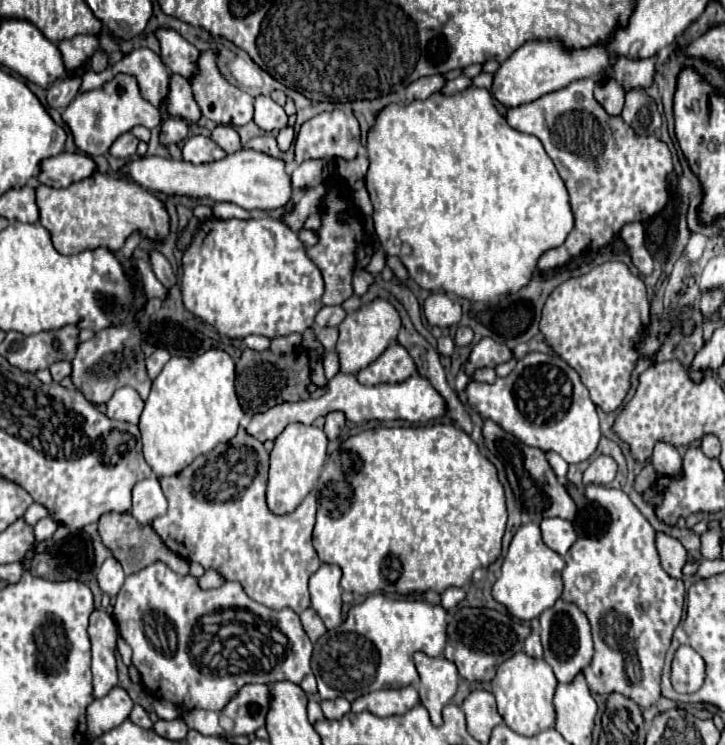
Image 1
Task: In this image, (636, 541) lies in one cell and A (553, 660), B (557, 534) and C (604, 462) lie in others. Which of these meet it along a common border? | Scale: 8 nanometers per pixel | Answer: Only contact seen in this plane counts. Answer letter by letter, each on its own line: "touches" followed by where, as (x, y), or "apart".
A: touches (589, 624)
B: touches (570, 547)
C: touches (597, 484)

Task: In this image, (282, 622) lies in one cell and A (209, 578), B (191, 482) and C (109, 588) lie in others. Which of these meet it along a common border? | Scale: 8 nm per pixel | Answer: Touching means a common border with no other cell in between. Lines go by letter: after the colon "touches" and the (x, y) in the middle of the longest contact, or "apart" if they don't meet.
A: touches (208, 589)
B: touches (258, 601)
C: touches (121, 587)

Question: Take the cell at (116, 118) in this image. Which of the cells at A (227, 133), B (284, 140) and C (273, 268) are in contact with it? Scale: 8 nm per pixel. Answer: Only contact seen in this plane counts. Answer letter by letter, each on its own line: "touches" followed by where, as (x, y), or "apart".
A: apart
B: apart
C: apart

